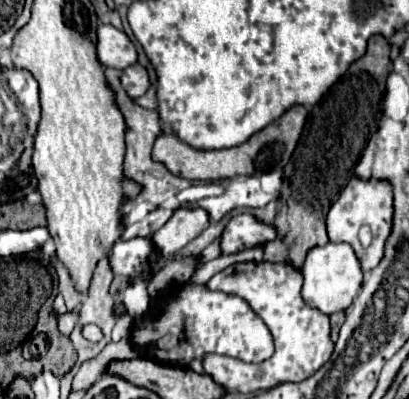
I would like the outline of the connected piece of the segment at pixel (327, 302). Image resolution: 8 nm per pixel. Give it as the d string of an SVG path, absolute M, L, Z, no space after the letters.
M326 243L322 247L312 247L304 259L302 265L304 285L302 285L302 299L312 309L318 309L326 315L332 315L336 311L344 311L354 297L358 295L360 283L362 283L362 269L360 263L348 243Z

